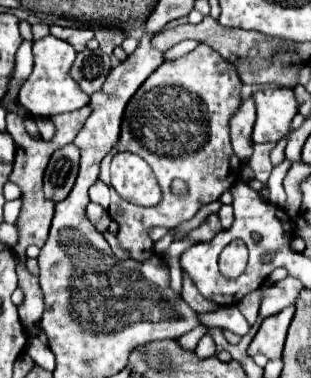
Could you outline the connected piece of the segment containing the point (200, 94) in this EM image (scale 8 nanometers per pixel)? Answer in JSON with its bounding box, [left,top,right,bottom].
[102,45,242,259]

